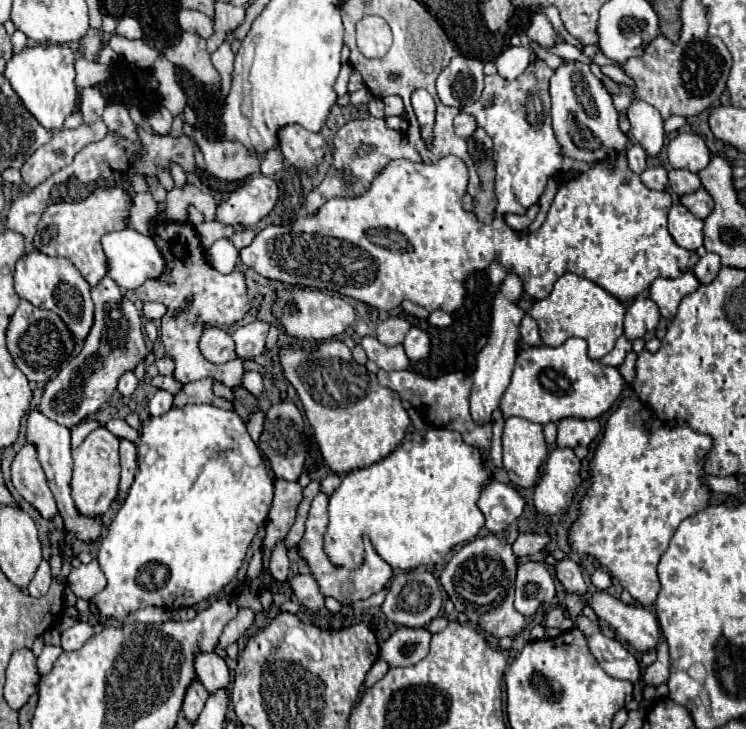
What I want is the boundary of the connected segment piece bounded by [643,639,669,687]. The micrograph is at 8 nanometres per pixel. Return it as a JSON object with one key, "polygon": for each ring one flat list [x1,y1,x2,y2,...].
{"polygon":[[661,639,659,647,657,647,657,661,645,669,643,681,647,685,657,687,657,685,665,683,667,677,669,677,669,645,667,645,665,639]]}

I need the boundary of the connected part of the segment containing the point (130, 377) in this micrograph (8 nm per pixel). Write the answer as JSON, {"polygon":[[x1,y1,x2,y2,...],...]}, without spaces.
{"polygon":[[129,371,129,373,125,373,125,375,119,379,117,391,119,391,123,397,129,397,129,395,133,395,135,389,137,389,137,377,133,375,133,371]]}

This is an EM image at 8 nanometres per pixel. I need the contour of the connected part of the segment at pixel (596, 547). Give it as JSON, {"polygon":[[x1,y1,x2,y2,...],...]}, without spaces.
{"polygon":[[625,397,611,413,599,435,589,463,589,489,579,503,579,515,569,527,569,545,579,555,595,557,623,589,641,605,651,605,659,593,657,563,667,549,679,523,711,503,711,489,705,483,705,459,713,449,713,437,693,431,685,421,661,421,639,397]]}

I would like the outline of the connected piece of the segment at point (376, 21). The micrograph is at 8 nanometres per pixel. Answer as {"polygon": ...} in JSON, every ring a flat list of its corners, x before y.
{"polygon":[[365,15,357,23,357,45,365,57,383,57,391,47,391,29,379,15]]}

